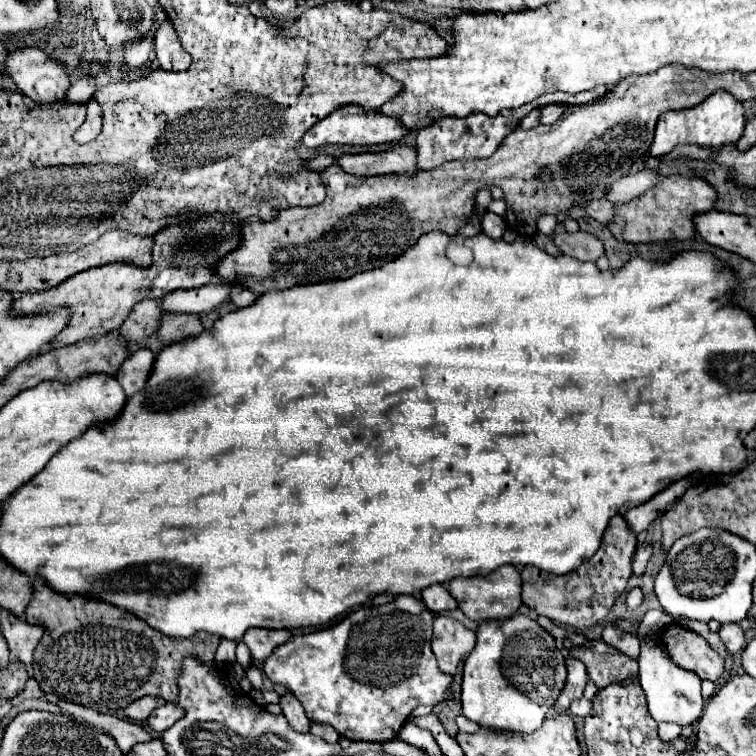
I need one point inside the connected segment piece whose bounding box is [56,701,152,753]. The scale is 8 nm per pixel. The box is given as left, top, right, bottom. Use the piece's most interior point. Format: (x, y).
(126, 734)

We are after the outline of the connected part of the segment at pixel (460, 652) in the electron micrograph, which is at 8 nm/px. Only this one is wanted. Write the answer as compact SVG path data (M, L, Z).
M440 615L434 619L432 651L436 655L440 671L446 675L456 675L458 663L464 661L476 645L476 633L466 629L460 621Z

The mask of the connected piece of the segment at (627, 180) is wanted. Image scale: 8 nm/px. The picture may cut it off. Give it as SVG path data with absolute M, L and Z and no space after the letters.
M640 171L636 175L624 175L608 187L604 197L612 203L628 203L634 197L642 195L646 189L658 185L660 181L662 181L662 177L654 171Z

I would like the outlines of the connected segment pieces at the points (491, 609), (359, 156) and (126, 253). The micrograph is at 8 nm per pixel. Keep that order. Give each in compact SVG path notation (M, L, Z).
M504 565L498 567L496 571L492 571L486 577L458 577L452 579L448 583L448 591L452 593L452 597L458 601L458 607L464 611L466 617L470 617L472 621L484 621L484 619L508 619L512 617L518 607L522 605L520 599L520 589L522 589L522 579L520 579L520 571L512 565Z
M396 145L388 151L380 153L356 153L342 155L336 159L346 173L358 177L374 177L374 175L390 175L390 173L416 173L416 151L408 145Z
M108 231L98 241L84 247L84 269L108 263L132 263L136 267L152 265L154 237L136 237L126 231Z

